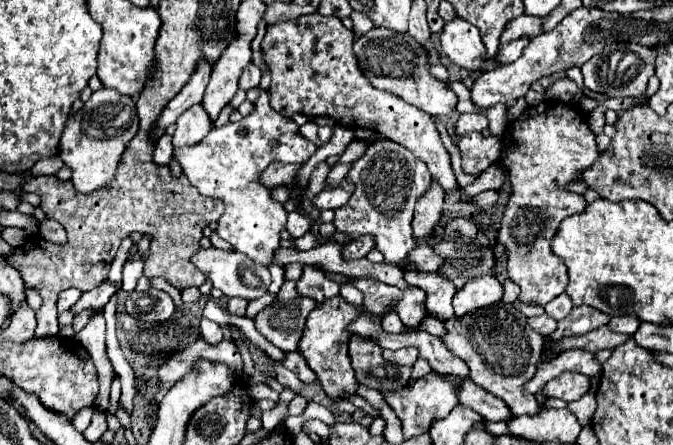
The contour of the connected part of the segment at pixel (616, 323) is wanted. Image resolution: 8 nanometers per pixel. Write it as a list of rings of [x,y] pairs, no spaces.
[[[626,314],[626,316],[616,316],[616,318],[612,318],[608,326],[610,326],[612,332],[620,332],[620,334],[628,334],[628,336],[632,336],[632,334],[638,330],[638,324],[640,324],[638,316],[630,316],[630,314]]]

